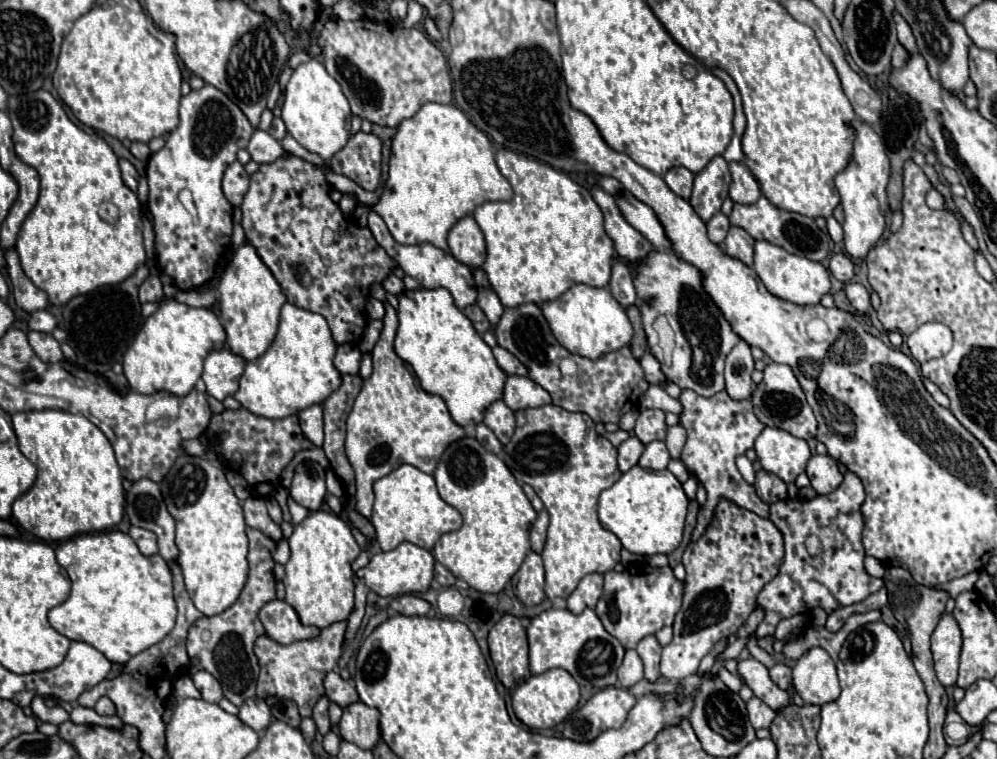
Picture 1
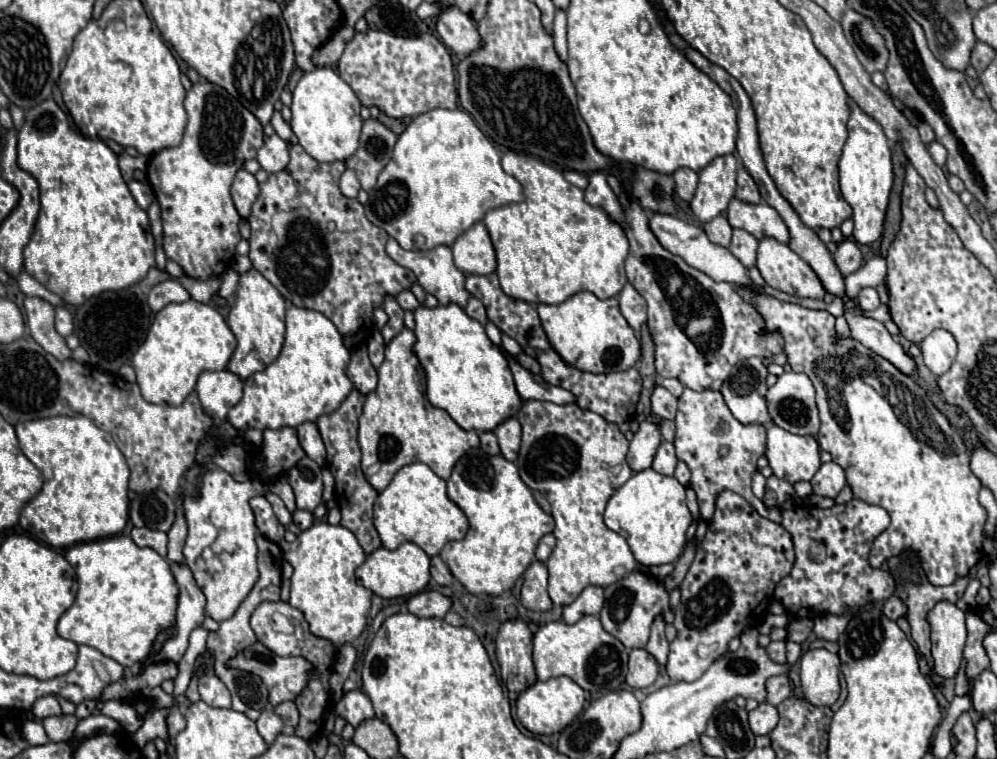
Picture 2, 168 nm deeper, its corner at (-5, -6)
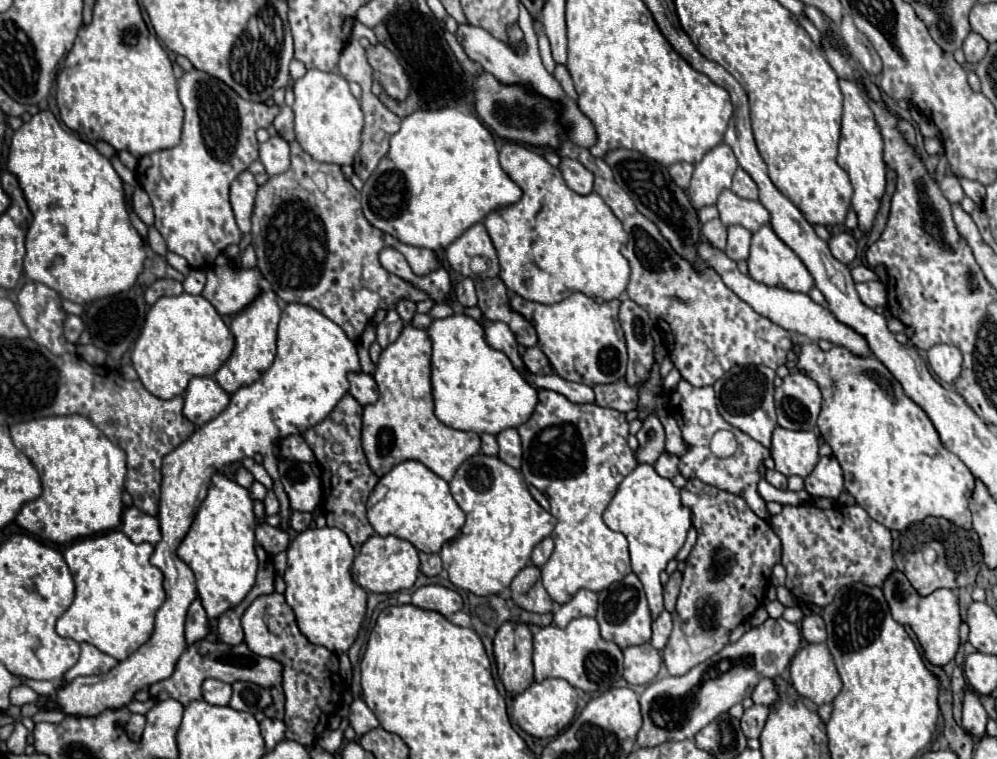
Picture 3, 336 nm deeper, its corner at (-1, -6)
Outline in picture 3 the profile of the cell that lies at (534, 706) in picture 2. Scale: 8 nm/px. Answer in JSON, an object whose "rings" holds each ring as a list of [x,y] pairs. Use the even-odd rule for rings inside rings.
{"rings":[[[544,679],[542,683],[532,683],[524,693],[516,695],[512,701],[511,719],[518,723],[532,737],[556,737],[562,733],[576,715],[576,689],[564,679]]]}

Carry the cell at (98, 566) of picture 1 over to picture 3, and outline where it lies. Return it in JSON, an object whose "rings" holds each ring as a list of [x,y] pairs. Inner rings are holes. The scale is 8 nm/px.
{"rings":[[[118,529],[74,541],[64,551],[64,559],[76,583],[76,597],[58,619],[56,633],[90,643],[118,661],[144,645],[154,631],[154,615],[166,599],[162,571],[150,563],[152,553],[150,543],[136,545]]]}

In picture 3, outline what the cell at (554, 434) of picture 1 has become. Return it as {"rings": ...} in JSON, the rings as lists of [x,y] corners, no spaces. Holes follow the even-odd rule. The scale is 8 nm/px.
{"rings":[[[538,391],[538,399],[540,401],[532,417],[518,427],[524,447],[522,475],[530,485],[534,485],[540,493],[548,497],[550,513],[556,517],[556,527],[552,531],[554,551],[542,567],[542,581],[548,595],[556,603],[568,603],[578,589],[600,593],[602,589],[610,587],[614,581],[630,573],[628,541],[622,533],[606,527],[606,523],[602,521],[602,513],[612,501],[620,481],[636,469],[638,461],[634,457],[634,451],[628,447],[628,421],[624,413],[608,407],[598,407],[594,403],[570,403],[570,399],[558,395],[556,391]]]}

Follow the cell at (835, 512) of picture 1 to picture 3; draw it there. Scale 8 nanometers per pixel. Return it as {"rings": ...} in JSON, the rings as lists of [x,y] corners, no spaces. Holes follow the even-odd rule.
{"rings":[[[812,503],[782,505],[782,511],[768,523],[782,539],[782,565],[788,571],[786,587],[800,603],[826,607],[838,589],[856,581],[882,587],[884,579],[894,569],[890,531],[882,523],[870,519],[858,505],[830,509],[818,509]],[[826,511],[830,511],[830,519]]]}

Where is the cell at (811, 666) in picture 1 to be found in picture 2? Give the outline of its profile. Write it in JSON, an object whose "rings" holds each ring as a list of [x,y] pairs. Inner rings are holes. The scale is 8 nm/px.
{"rings":[[[812,649],[800,657],[800,681],[806,701],[830,707],[840,697],[840,661],[826,649]]]}

